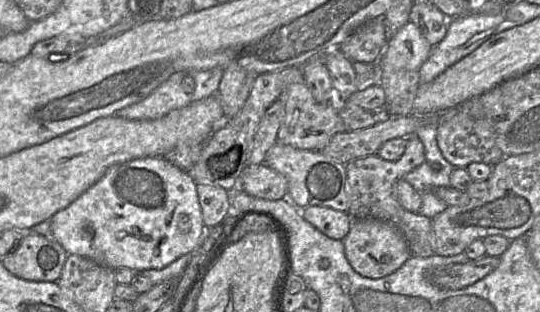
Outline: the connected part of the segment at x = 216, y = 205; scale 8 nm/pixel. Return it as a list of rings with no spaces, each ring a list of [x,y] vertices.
[[[203,183],[197,184],[197,194],[206,227],[222,223],[230,214],[231,192],[211,183]]]

